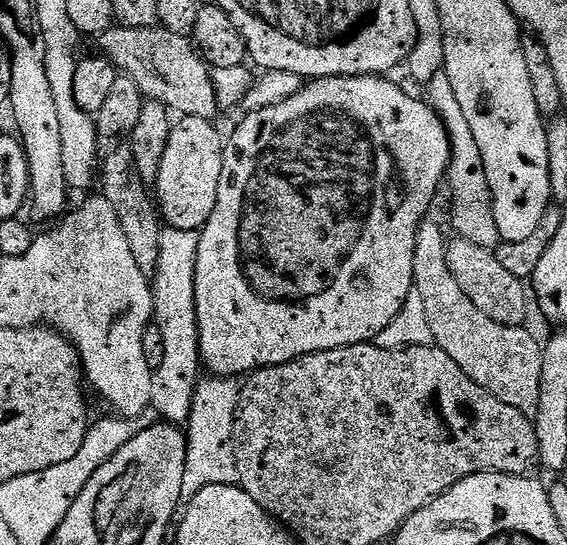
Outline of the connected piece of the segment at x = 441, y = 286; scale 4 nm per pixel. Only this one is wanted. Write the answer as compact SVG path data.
M431 217L424 219L422 225L417 229L417 245L413 251L413 289L401 305L397 317L393 317L393 321L389 321L389 325L385 329L381 329L381 333L377 333L374 343L381 349L430 347L434 344L445 353L449 353L449 357L453 357L453 361L457 361L457 365L461 365L465 374L474 383L481 385L481 389L493 393L493 397L497 397L497 401L505 401L505 405L513 405L513 409L517 409L523 415L534 417L537 413L537 397L541 397L543 348L540 340L535 340L527 332L526 326L510 327L493 321L493 317L485 317L485 313L481 313L481 309L477 309L477 305L473 305L473 301L469 301L469 297L463 292L461 285L457 285L457 277L453 277L449 267L448 236L443 236L442 229L434 223L433 219Z

